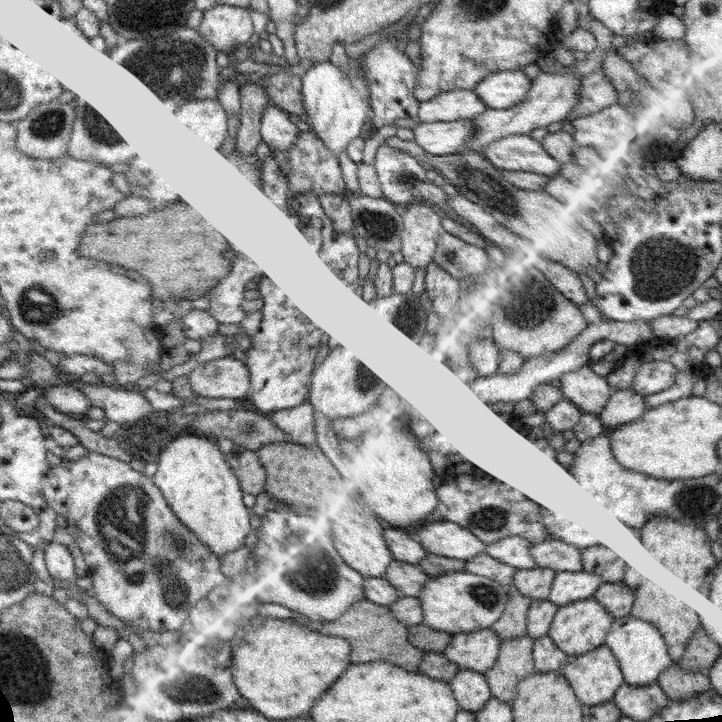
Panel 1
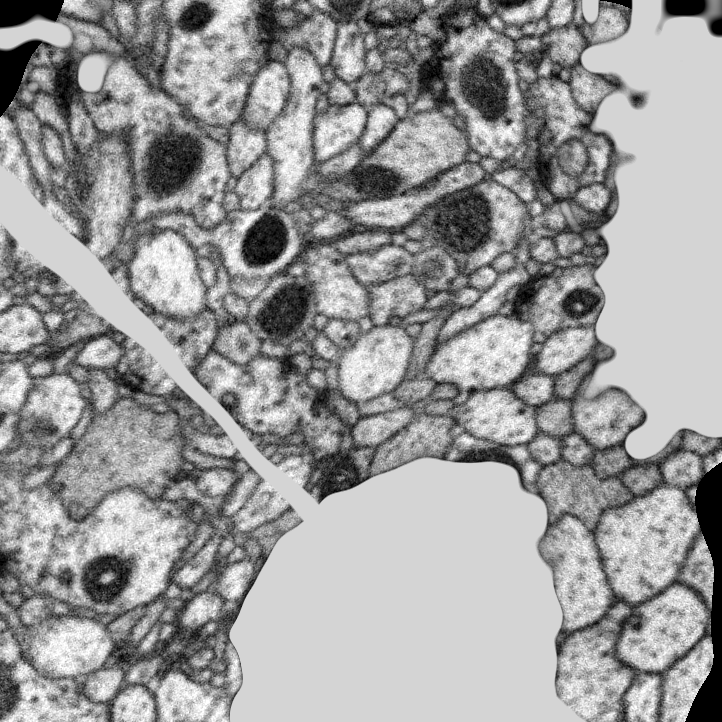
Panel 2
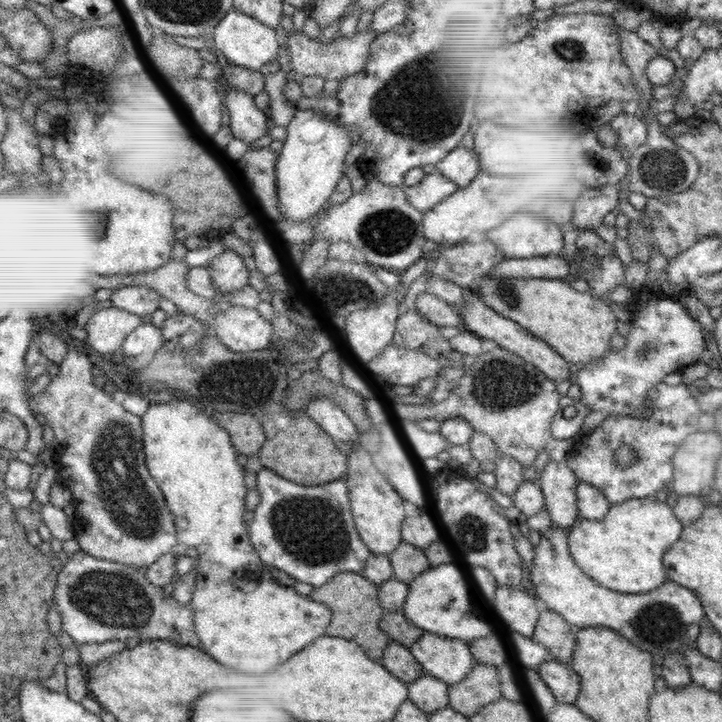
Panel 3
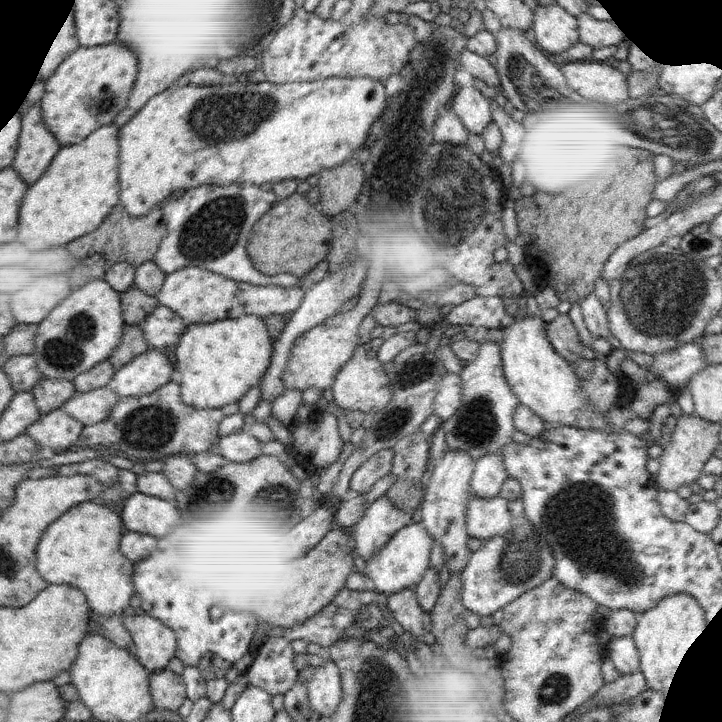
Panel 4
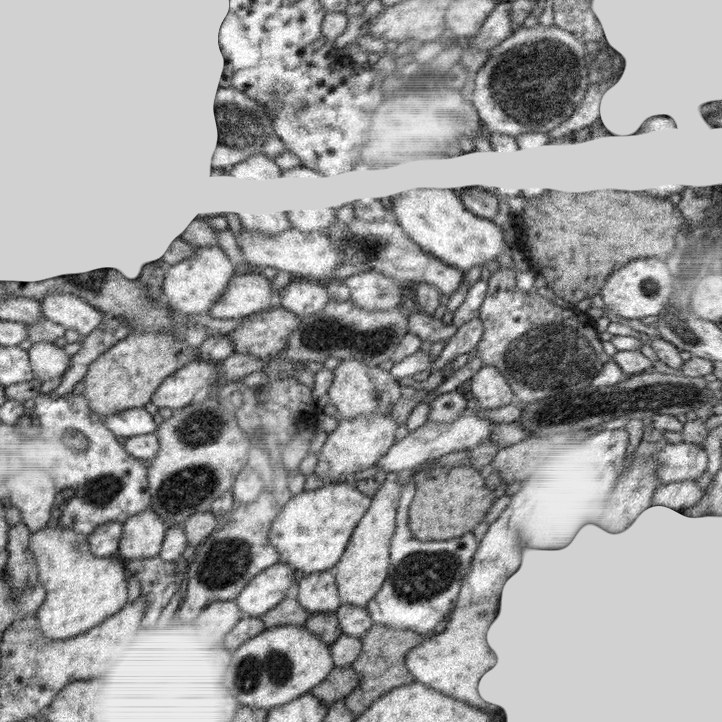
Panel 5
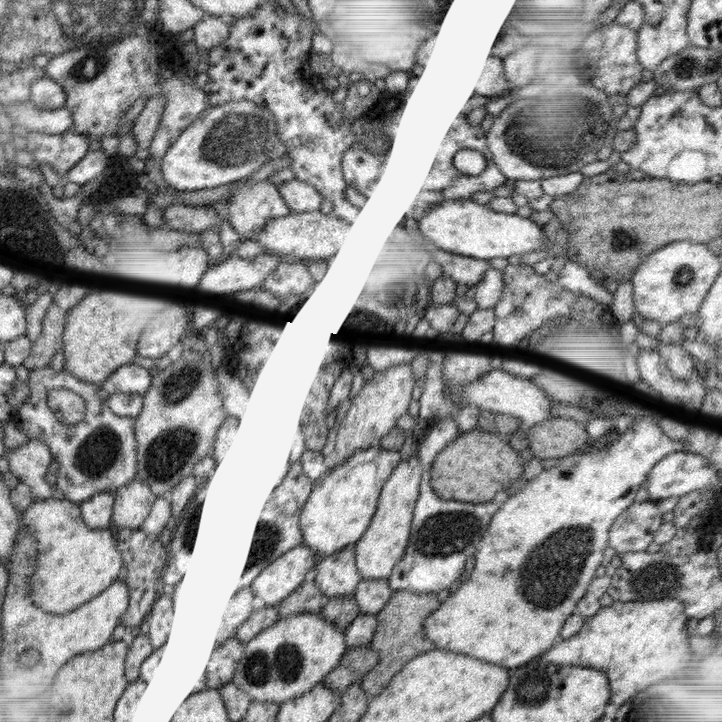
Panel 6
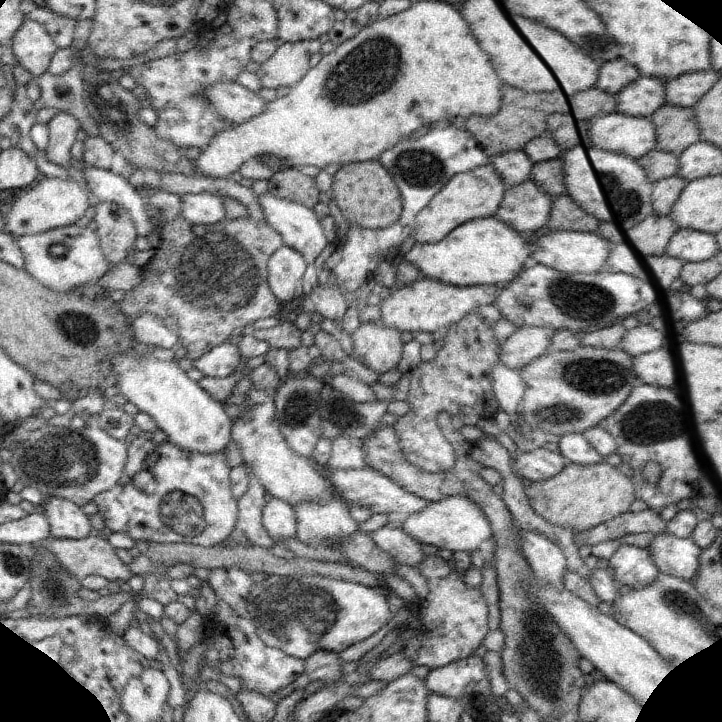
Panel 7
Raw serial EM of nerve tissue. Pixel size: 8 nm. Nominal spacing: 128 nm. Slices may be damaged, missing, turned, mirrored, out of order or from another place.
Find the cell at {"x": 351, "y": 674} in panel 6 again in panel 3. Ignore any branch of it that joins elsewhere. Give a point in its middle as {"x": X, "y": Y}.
{"x": 400, "y": 630}

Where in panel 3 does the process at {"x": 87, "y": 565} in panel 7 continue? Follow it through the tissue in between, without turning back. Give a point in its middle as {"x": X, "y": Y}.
{"x": 339, "y": 60}

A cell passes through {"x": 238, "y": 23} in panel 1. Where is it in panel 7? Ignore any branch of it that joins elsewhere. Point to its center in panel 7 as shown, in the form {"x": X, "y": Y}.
{"x": 69, "y": 520}

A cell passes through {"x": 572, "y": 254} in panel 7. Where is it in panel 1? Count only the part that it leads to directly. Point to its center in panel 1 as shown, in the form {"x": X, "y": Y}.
{"x": 446, "y": 540}

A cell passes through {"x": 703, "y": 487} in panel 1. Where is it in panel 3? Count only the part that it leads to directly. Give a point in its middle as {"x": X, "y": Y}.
{"x": 657, "y": 621}

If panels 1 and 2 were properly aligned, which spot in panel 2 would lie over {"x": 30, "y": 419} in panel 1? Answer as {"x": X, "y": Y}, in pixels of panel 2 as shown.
{"x": 172, "y": 668}

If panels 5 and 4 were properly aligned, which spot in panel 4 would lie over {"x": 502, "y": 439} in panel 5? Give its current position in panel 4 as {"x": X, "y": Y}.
{"x": 358, "y": 209}

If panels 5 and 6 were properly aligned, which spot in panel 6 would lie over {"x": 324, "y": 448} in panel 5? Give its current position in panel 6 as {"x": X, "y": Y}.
{"x": 354, "y": 400}

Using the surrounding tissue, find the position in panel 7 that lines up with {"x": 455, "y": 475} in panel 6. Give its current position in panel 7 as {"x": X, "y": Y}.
{"x": 382, "y": 207}

